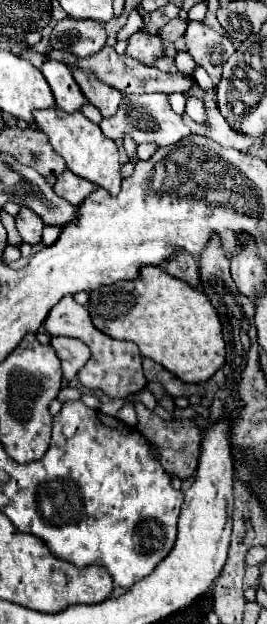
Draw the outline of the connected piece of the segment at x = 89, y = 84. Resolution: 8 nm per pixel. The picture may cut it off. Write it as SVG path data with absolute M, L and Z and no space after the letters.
M73 68L73 78L77 80L83 96L99 108L99 112L103 114L103 118L109 118L109 116L115 116L117 110L119 110L119 104L123 100L123 94L117 92L115 88L99 82L95 76L91 74L85 74L81 72L79 68Z

